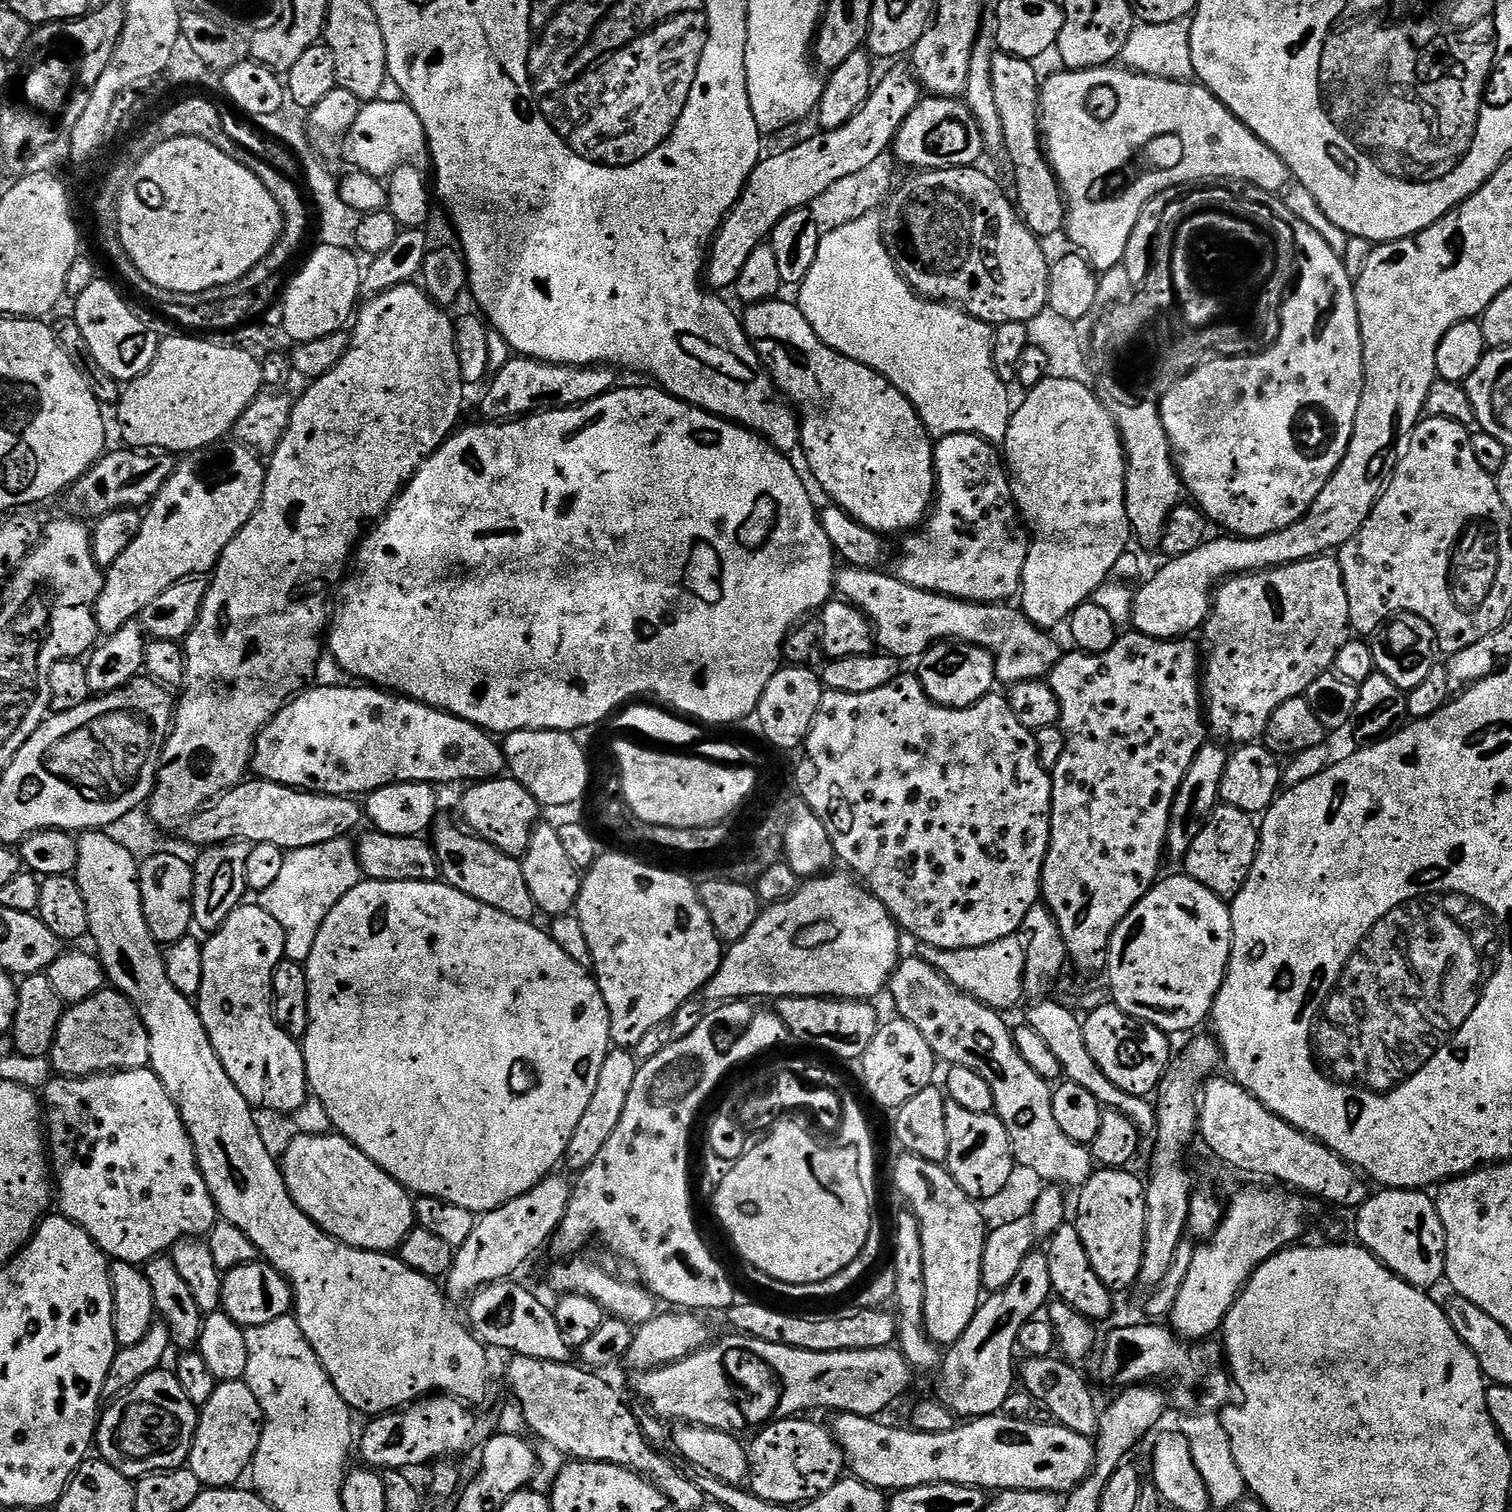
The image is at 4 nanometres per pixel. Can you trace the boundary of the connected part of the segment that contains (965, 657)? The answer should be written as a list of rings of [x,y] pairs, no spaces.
[[[942,640],[924,651],[919,657],[918,675],[922,690],[936,704],[944,708],[968,708],[977,704],[983,696],[997,687],[996,659],[977,644],[967,644],[964,640]]]

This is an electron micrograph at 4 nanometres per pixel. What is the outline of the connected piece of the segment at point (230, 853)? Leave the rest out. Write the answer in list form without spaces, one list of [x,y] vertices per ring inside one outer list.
[[[233,840],[231,844],[218,844],[208,846],[203,849],[204,852],[197,860],[194,860],[194,890],[192,891],[192,918],[195,927],[201,928],[204,934],[211,934],[220,928],[226,918],[230,918],[230,914],[238,905],[245,903],[246,896],[244,892],[249,891],[248,883],[246,882],[246,858],[250,858],[250,850],[252,845],[245,840]]]

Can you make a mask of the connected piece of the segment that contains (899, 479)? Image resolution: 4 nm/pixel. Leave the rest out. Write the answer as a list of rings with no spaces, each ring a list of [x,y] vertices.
[[[777,298],[774,300],[763,300],[761,304],[747,305],[743,310],[745,312],[742,312],[742,323],[744,332],[748,336],[748,341],[754,346],[754,350],[760,356],[760,361],[764,363],[764,367],[770,370],[772,381],[776,383],[781,396],[798,413],[800,448],[802,453],[804,452],[805,458],[808,459],[808,468],[812,471],[813,478],[820,483],[821,490],[832,499],[829,501],[848,516],[853,516],[862,526],[866,526],[870,530],[881,534],[889,534],[888,532],[904,534],[909,530],[919,529],[934,504],[936,495],[936,458],[934,455],[933,437],[928,435],[922,418],[916,413],[915,406],[908,401],[906,394],[902,394],[902,390],[898,390],[898,386],[891,384],[885,376],[870,370],[870,366],[862,366],[862,362],[854,362],[854,358],[846,358],[842,354],[838,354],[838,350],[834,350],[822,343],[818,338],[818,334],[814,334],[814,326],[810,326],[810,322],[806,322],[799,303],[792,302],[792,304],[787,304],[784,298]]]

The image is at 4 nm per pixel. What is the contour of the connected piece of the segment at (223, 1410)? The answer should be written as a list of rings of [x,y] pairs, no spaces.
[[[226,1380],[217,1383],[210,1402],[199,1409],[196,1437],[186,1467],[198,1478],[205,1489],[230,1488],[241,1483],[251,1469],[252,1459],[260,1445],[264,1429],[264,1415],[254,1398],[254,1390],[243,1380]]]

